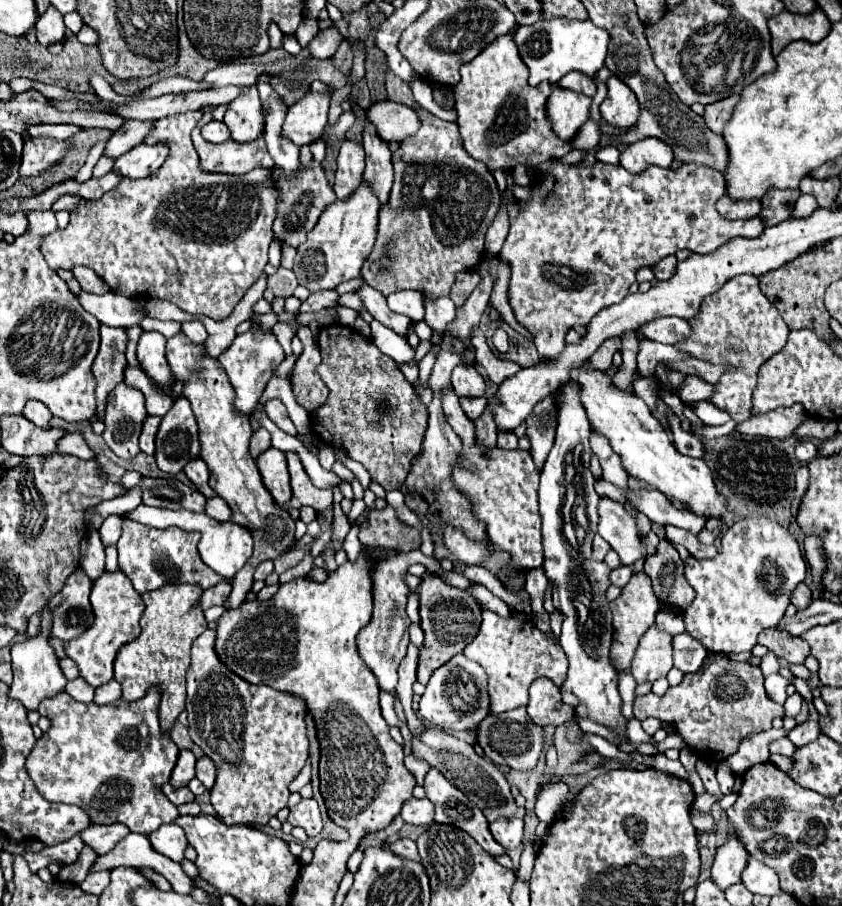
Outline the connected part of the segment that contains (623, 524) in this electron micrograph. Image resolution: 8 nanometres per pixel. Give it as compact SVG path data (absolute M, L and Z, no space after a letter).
M607 499L599 501L599 535L617 551L623 565L651 557L660 542L655 531L641 537L635 517L625 507L619 507L619 503Z

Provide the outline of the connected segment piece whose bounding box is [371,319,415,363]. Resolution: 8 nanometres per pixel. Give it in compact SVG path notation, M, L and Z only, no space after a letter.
M375 319L371 321L371 341L383 355L391 357L397 363L411 363L415 357L413 347L407 345L407 339L399 339L395 331L387 331L387 327L375 323Z

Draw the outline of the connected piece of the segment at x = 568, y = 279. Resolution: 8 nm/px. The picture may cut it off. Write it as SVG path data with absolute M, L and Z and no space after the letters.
M557 163L555 169L547 175L543 175L543 179L535 185L531 201L513 201L507 205L509 209L509 221L511 221L511 229L507 235L507 241L499 253L499 259L509 263L511 267L511 285L509 285L509 303L515 311L517 321L535 337L535 347L541 359L555 359L561 355L563 347L565 347L565 335L571 327L587 327L587 323L605 307L619 303L621 299L625 299L631 283L635 283L635 271L639 267L651 267L657 261L661 261L667 255L675 255L681 249L689 249L693 253L711 253L717 247L721 247L723 243L727 243L733 237L759 237L765 229L763 219L755 217L755 219L739 219L739 221L727 221L723 219L717 209L715 203L717 199L723 195L723 175L713 169L713 167L705 167L705 165L695 165L695 163L683 163L679 169L663 169L663 167L649 167L647 171L639 173L639 175L631 175L629 171L625 171L621 165L607 165L607 163L595 163L593 167L577 167L577 165L565 165L565 163Z

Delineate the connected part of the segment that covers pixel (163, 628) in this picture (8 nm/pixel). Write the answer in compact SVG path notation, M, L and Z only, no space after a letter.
M163 585L143 595L145 611L141 617L141 635L123 647L115 659L115 681L121 685L121 697L125 701L141 699L149 687L159 689L159 721L163 733L171 733L179 713L185 709L185 673L191 645L197 635L207 629L207 621L199 607L199 595L201 591L191 585Z

